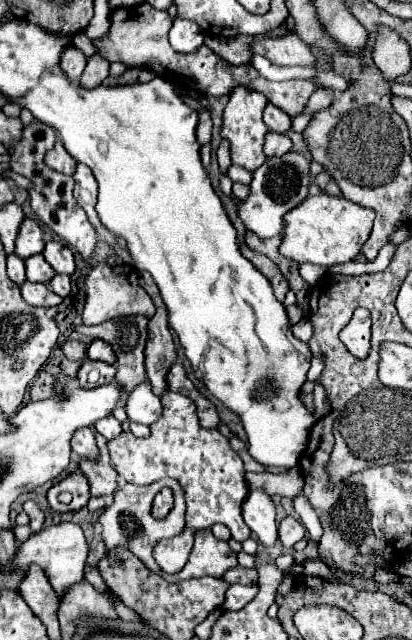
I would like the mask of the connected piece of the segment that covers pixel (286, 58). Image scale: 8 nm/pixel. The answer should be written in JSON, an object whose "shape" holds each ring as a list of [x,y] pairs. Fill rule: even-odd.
{"shape":[[[298,34],[262,38],[252,42],[250,50],[278,66],[310,66],[314,60],[314,54]]]}

